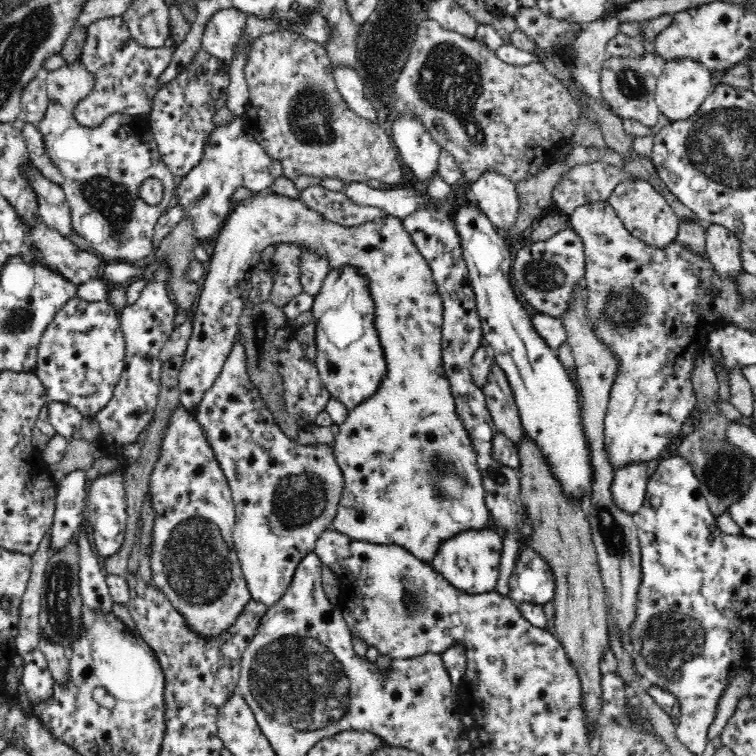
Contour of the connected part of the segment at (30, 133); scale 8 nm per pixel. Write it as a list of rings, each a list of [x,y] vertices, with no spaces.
[[[25,123],[21,131],[29,154],[32,157],[33,166],[36,170],[42,174],[42,177],[58,186],[64,183],[64,176],[54,165],[52,157],[49,156],[46,144],[44,143],[44,138],[40,133],[40,129],[38,129],[38,125],[35,125],[34,123]]]

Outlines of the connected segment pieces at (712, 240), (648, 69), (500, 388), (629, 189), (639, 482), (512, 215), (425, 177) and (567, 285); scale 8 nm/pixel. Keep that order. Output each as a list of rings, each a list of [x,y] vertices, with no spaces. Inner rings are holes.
[[[722,223],[706,224],[705,232],[706,251],[710,253],[714,267],[723,272],[740,270],[742,250],[746,248],[744,241]]]
[[[645,50],[641,55],[608,56],[601,68],[600,82],[604,99],[614,107],[613,114],[622,119],[637,120],[648,127],[654,126],[660,114],[655,91],[666,64],[660,55]]]
[[[483,338],[481,340],[481,345],[486,347],[486,351],[490,355],[492,355],[492,364],[490,365],[490,374],[488,375],[487,382],[482,386],[482,390],[484,394],[487,396],[486,404],[490,409],[490,413],[493,419],[493,423],[495,424],[495,428],[500,429],[500,431],[506,433],[508,437],[514,439],[514,441],[518,442],[519,438],[522,436],[522,423],[521,417],[518,410],[518,405],[514,400],[514,391],[512,391],[512,387],[508,382],[508,377],[506,377],[506,373],[504,373],[504,369],[498,366],[496,360],[493,358],[493,354],[491,352],[491,348],[488,346],[488,341]]]
[[[632,177],[632,181],[620,182],[614,187],[607,201],[617,213],[618,218],[624,223],[626,229],[646,243],[663,247],[676,235],[678,228],[678,217],[660,192],[644,178]]]
[[[628,461],[615,470],[612,495],[624,511],[635,514],[642,506],[650,478],[650,461]]]
[[[485,173],[477,182],[470,185],[472,196],[479,208],[492,221],[498,230],[514,228],[519,216],[519,195],[516,187],[494,173]]]
[[[398,116],[392,123],[393,143],[414,173],[417,186],[422,190],[439,175],[439,156],[441,147],[428,133],[421,122],[409,116]]]
[[[568,224],[552,238],[534,242],[516,252],[510,270],[510,285],[530,308],[559,318],[572,289],[585,284],[584,259],[582,237],[576,233],[574,225]]]

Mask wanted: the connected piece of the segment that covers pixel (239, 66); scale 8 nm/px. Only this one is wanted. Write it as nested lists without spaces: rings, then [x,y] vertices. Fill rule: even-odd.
[[[240,50],[238,54],[234,54],[231,60],[229,83],[226,87],[227,99],[226,108],[236,114],[243,116],[245,104],[249,101],[249,88],[245,74],[243,73],[243,64],[245,63],[245,50]]]

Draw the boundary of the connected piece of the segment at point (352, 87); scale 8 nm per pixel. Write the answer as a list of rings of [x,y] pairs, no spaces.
[[[333,66],[332,73],[334,73],[334,80],[342,97],[357,116],[365,118],[376,126],[381,126],[378,109],[374,107],[372,99],[364,92],[364,82],[358,78],[358,73],[351,68],[345,68],[345,66],[340,66],[340,68]]]

